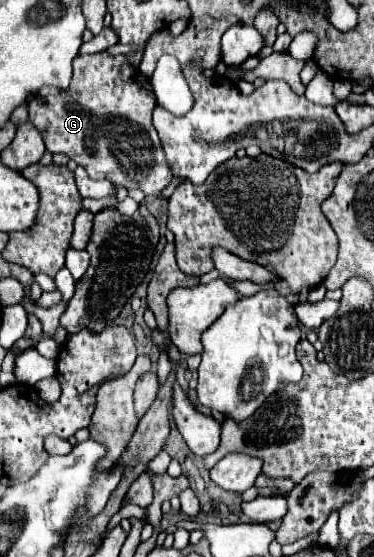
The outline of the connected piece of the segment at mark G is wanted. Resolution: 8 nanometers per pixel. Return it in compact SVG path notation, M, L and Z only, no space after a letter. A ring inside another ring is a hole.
M97 52L97 54L77 56L77 58L73 60L73 80L71 80L71 84L69 84L67 90L59 90L57 86L43 86L43 88L35 94L35 98L31 100L31 124L33 124L33 126L39 130L39 134L43 136L43 142L45 142L47 150L51 150L53 154L55 154L55 152L65 152L71 160L75 160L79 166L83 166L91 178L103 178L103 180L109 180L109 182L115 184L115 186L123 186L123 188L127 188L127 190L129 190L129 188L139 188L139 190L143 190L147 196L157 196L157 194L171 182L173 174L171 174L171 166L169 166L169 162L167 162L167 158L165 158L165 152L163 152L163 148L161 148L157 130L155 130L153 124L151 124L151 112L153 112L155 104L157 104L157 100L155 100L151 82L149 82L149 78L147 78L139 68L133 68L133 66L127 62L127 58L123 58L123 56L109 56L107 52Z

